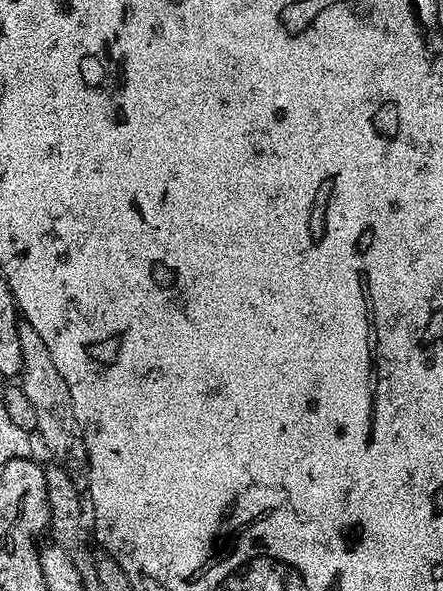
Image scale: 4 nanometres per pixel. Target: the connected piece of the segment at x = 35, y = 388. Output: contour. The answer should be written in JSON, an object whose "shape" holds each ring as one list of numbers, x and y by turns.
{"shape":[[25,321,19,325,19,340,21,341,21,386,25,397,29,397,29,401,33,405,33,410,37,416,37,439,44,443,49,450,52,451,52,456,63,457,71,450,71,446,77,442,77,424,75,414,73,413,73,397,69,397,69,385,65,385,65,377,61,377,61,373,57,369,57,364,53,361,53,357,49,354,49,349,45,345,45,341,41,341,41,333,33,330]]}

